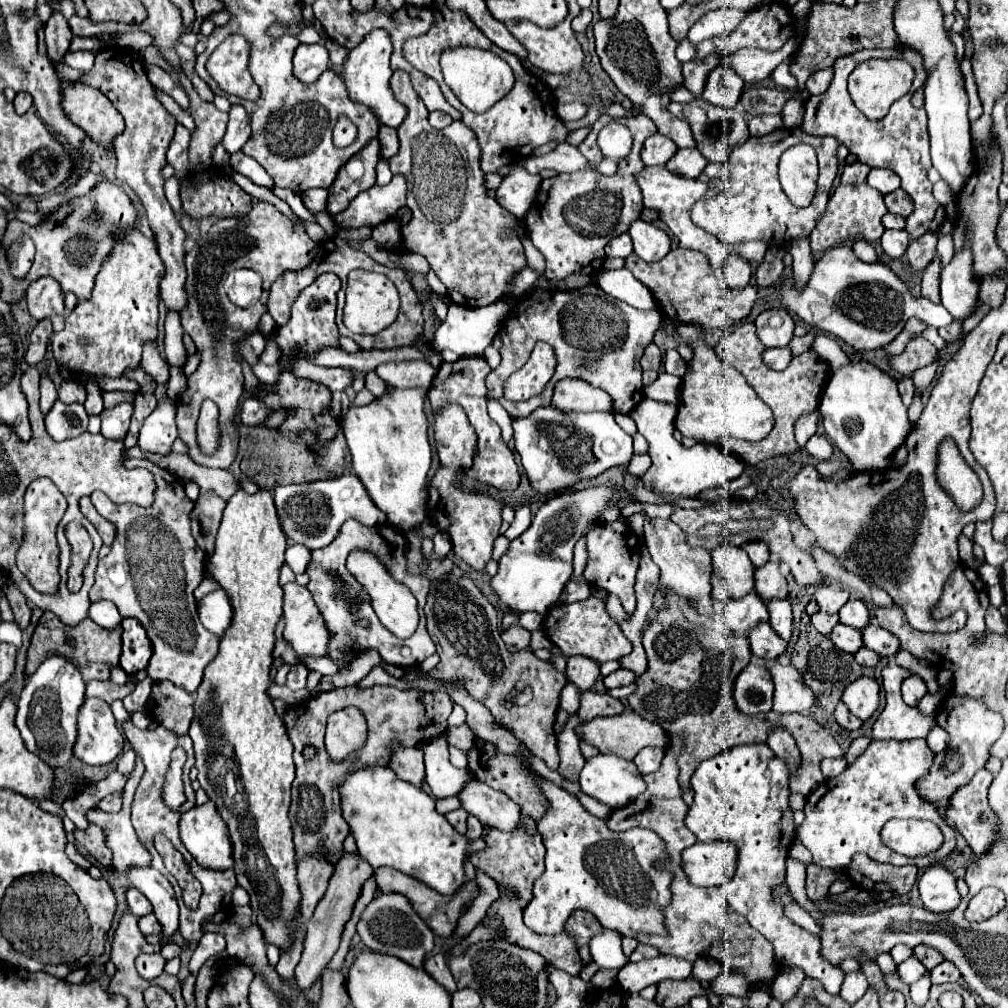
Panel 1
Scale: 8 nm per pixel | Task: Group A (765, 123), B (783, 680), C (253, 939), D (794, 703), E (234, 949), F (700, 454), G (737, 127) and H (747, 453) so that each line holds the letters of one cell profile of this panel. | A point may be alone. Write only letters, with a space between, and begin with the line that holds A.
A
B D
C E
F
G
H

